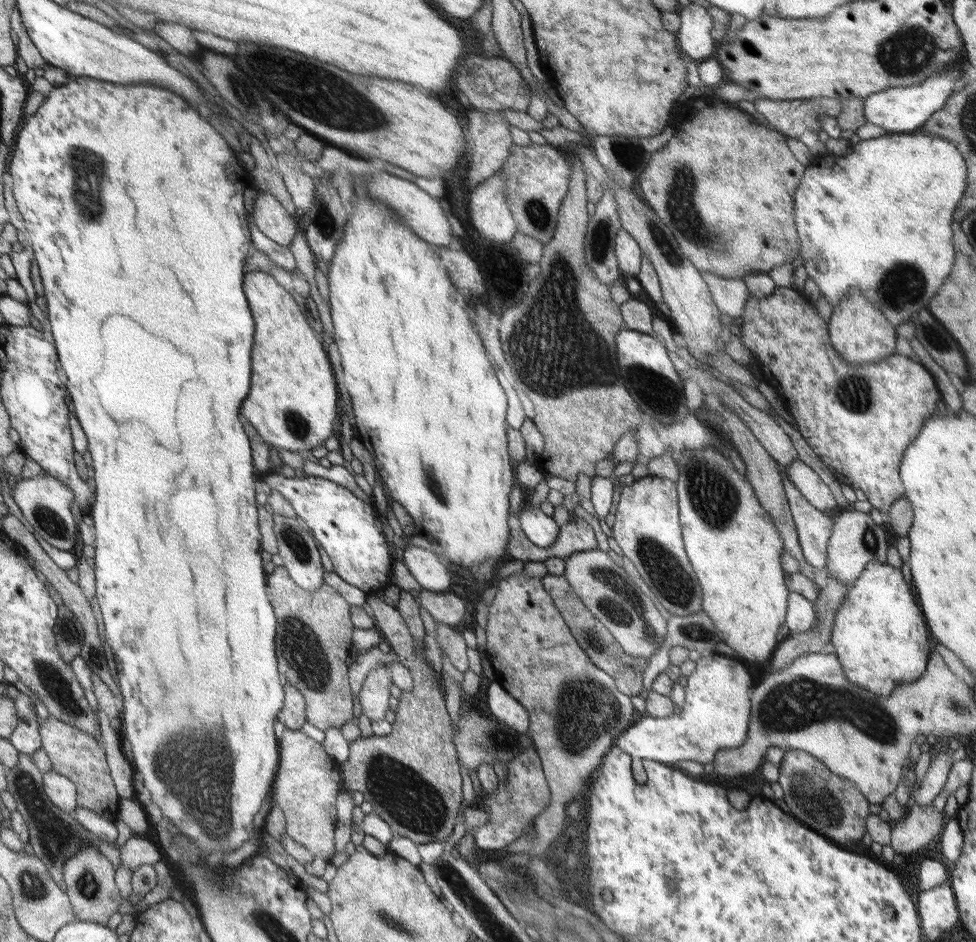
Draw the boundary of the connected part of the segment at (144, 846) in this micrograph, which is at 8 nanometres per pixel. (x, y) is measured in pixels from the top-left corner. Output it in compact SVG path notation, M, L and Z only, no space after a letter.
M133 834L120 848L120 860L123 866L136 871L143 865L156 865L161 862L161 852L152 836Z

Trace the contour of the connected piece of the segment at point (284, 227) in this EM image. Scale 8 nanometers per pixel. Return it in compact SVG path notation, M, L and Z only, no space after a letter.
M257 188L252 214L258 229L269 240L288 248L295 236L295 222L275 197Z

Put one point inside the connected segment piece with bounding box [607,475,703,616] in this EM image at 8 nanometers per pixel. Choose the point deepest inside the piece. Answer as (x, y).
(645, 528)

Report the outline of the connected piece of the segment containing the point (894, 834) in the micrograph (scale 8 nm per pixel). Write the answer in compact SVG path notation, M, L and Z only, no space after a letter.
M909 804L905 816L892 825L889 845L896 853L912 853L929 844L942 831L942 828L943 816L941 813L934 811L931 805Z

